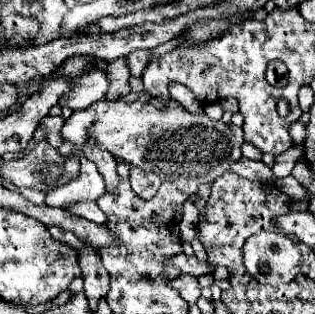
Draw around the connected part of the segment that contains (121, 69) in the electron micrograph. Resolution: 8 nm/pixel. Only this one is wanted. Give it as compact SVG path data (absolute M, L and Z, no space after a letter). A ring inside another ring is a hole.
M119 58L115 62L109 62L105 66L107 76L111 78L111 90L107 92L107 100L117 100L119 96L125 96L131 92L129 88L129 68L125 64L125 58Z

